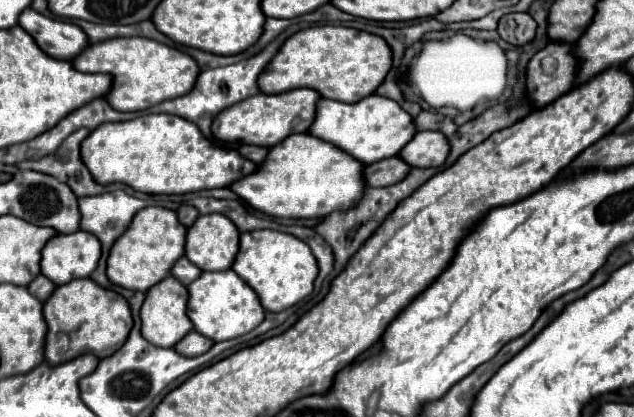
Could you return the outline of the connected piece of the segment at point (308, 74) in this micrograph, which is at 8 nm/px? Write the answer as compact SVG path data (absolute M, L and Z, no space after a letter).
M334 25L308 27L294 33L282 43L270 65L266 65L266 71L258 75L258 87L268 95L308 87L318 91L326 99L356 103L376 91L376 87L390 71L390 65L390 47L378 35Z

